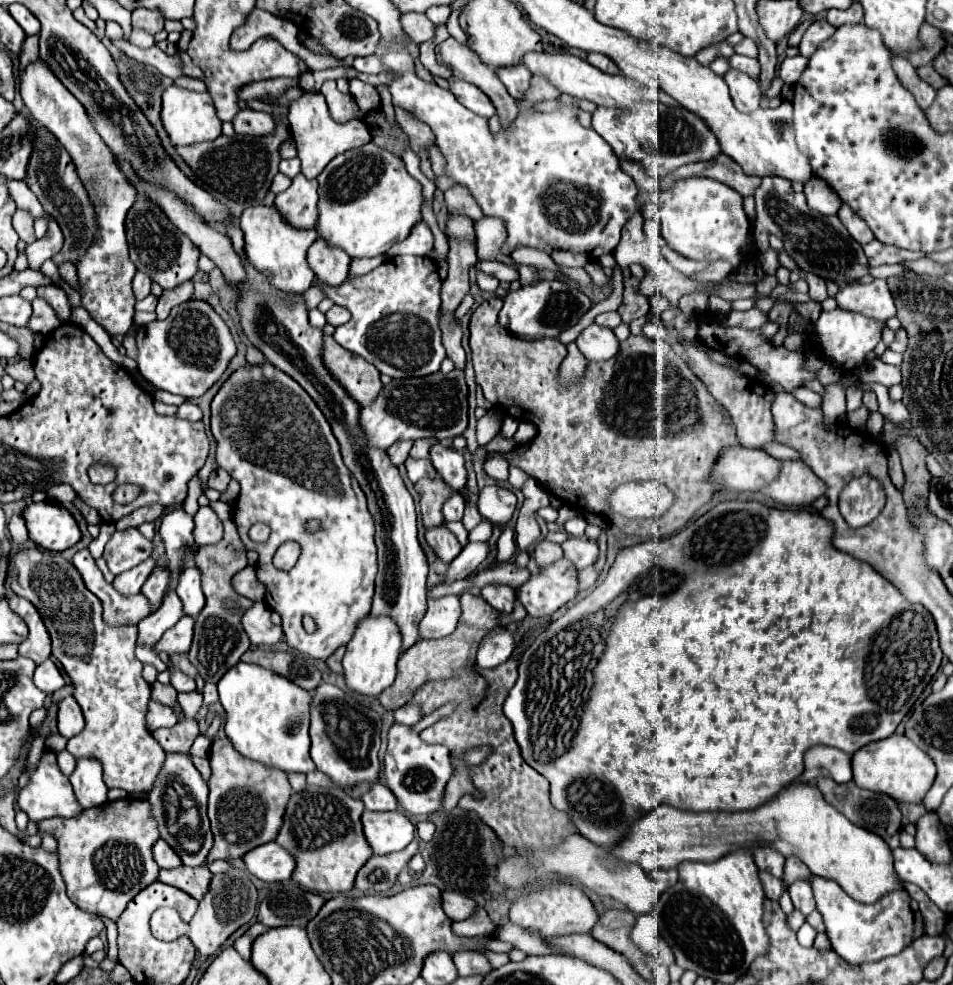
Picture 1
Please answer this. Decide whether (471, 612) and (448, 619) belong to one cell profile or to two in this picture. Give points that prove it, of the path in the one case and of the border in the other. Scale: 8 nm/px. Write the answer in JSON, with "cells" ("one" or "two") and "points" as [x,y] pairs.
{"cells":"two","points":[[420,640],[443,639],[444,637],[451,635],[456,630],[456,627],[458,626],[458,621],[460,620],[462,614],[459,596]]}

